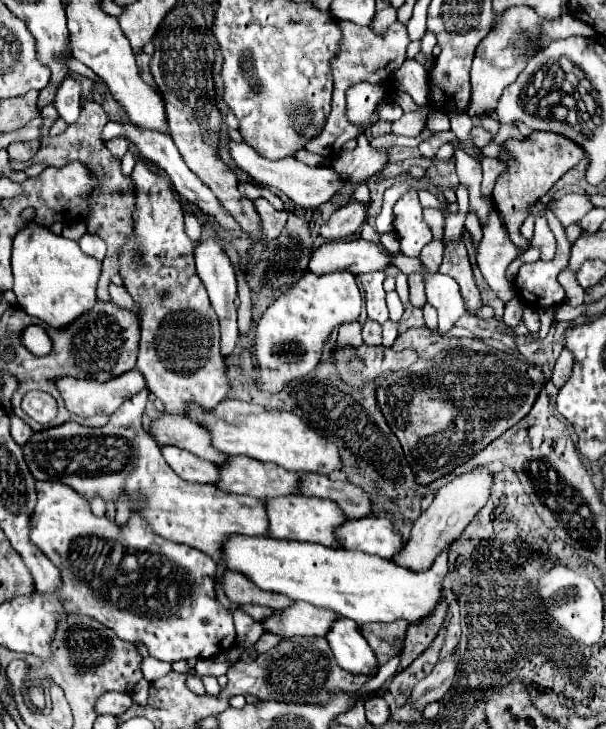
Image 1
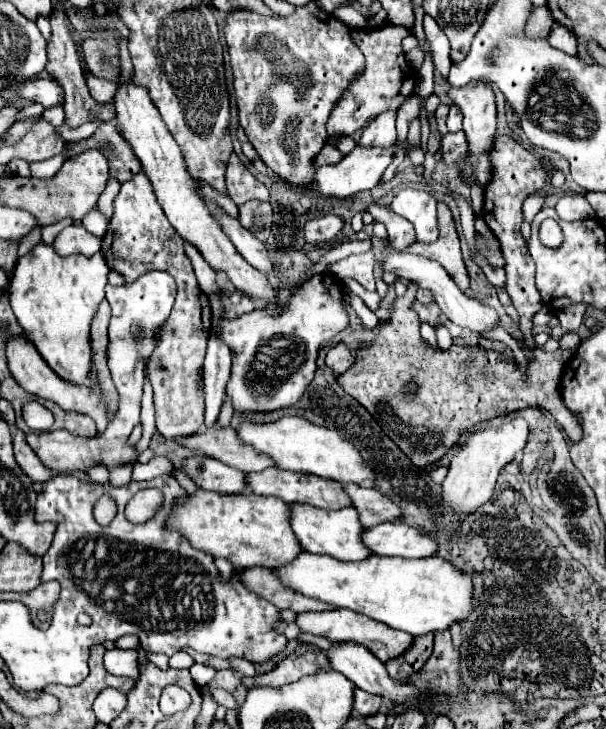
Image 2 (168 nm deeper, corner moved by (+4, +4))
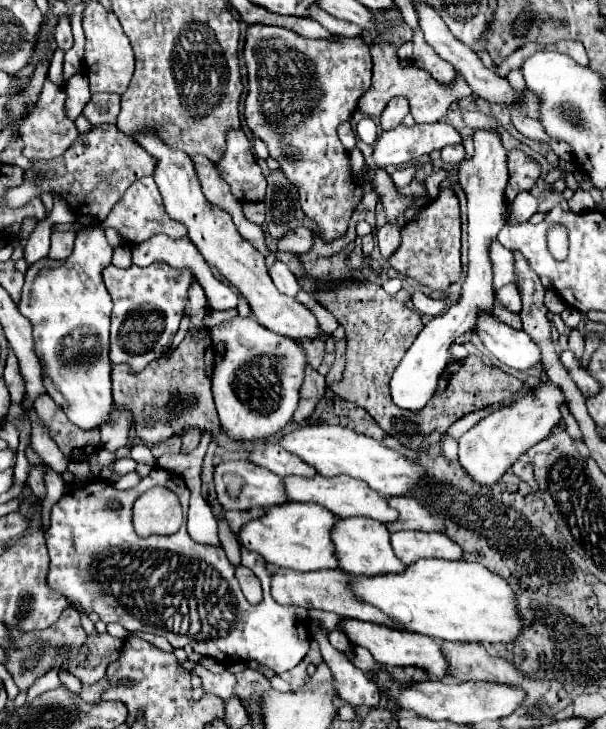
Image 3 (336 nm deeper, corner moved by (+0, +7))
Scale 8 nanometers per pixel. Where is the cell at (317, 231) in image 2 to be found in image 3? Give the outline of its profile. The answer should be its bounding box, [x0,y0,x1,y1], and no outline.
[279,228,315,254]

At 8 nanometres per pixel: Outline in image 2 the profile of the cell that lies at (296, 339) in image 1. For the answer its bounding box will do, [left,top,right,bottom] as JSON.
[211,273,343,413]

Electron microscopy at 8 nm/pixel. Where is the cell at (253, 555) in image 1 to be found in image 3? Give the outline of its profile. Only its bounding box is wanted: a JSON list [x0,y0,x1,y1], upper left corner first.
[349,560,521,642]

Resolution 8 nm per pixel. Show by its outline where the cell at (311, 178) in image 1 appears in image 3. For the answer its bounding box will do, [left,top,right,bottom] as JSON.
[373,122,461,168]

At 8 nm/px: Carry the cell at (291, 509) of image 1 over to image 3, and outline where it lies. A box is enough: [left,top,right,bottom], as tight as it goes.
[331,516,405,576]

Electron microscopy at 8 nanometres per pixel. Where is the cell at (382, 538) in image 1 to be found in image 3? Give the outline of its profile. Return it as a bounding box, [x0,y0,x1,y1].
[391,530,461,564]

